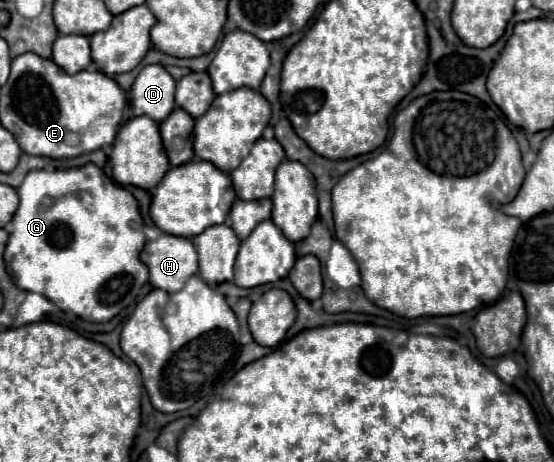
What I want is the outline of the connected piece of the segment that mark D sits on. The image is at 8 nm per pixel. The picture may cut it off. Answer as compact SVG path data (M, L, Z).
M145 65L129 91L129 101L133 115L147 115L153 121L161 123L169 111L175 109L175 79L165 71L163 65Z

